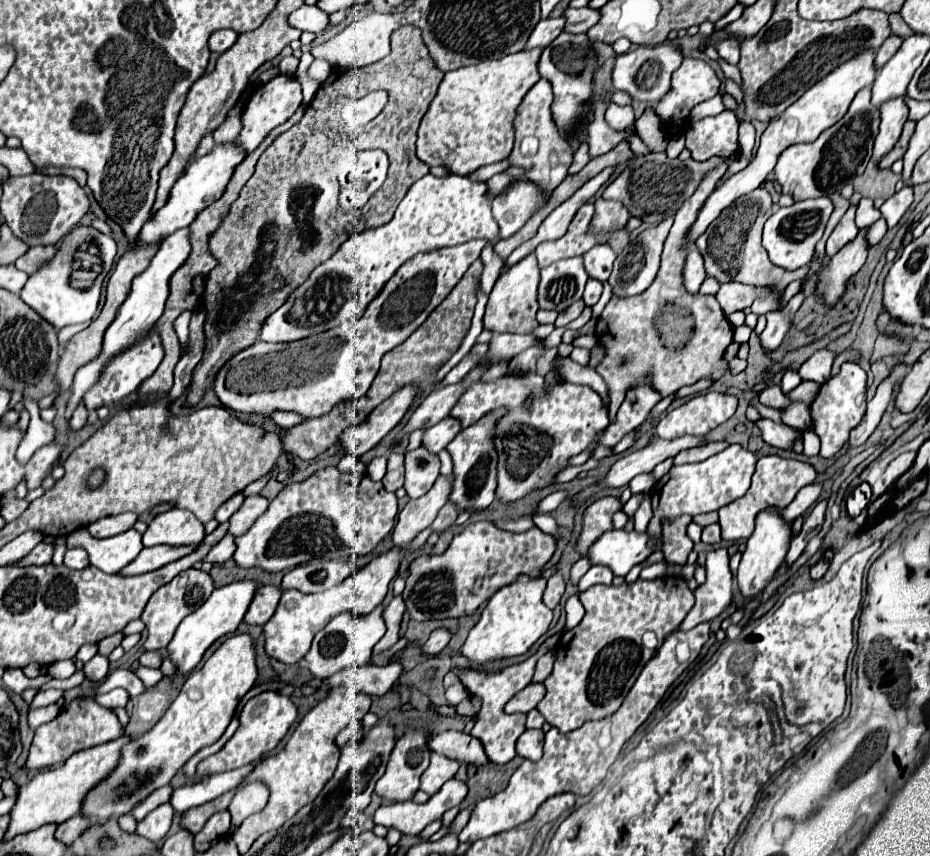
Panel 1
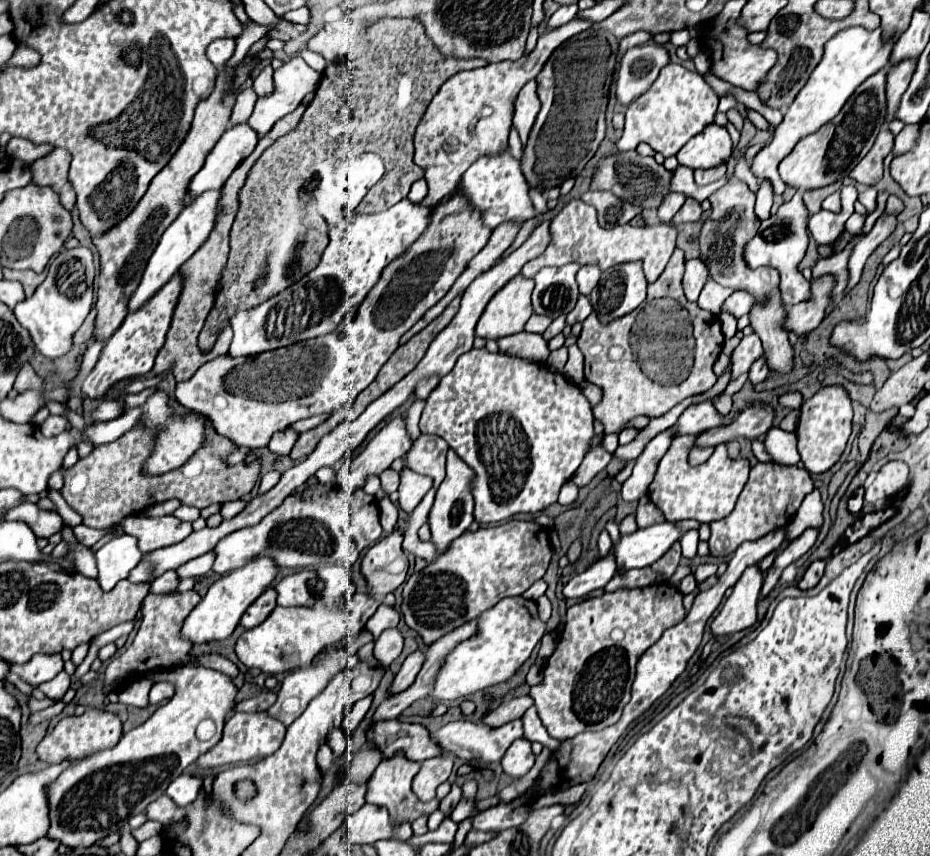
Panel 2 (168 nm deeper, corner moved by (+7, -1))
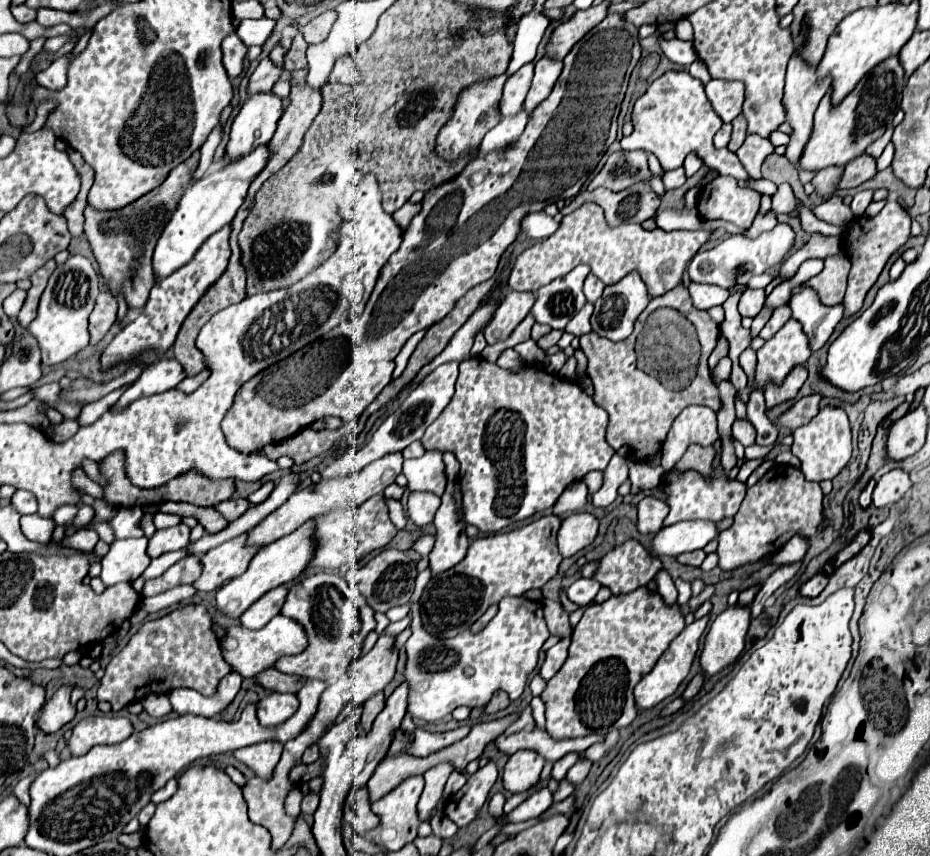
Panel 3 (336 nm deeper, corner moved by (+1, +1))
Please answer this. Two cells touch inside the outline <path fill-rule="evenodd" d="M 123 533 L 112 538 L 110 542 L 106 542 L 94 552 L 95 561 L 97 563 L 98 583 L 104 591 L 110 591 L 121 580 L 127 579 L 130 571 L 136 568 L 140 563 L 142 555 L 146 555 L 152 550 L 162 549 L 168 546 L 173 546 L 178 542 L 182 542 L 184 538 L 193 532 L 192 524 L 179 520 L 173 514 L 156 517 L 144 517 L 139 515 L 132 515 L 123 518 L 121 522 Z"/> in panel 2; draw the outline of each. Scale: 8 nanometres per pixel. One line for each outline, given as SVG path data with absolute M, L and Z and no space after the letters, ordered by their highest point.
M173 514L156 517L132 515L121 522L123 533L136 537L137 546L143 555L182 542L193 532L192 524L179 520Z
M122 533L106 542L94 552L97 563L98 583L104 591L110 591L121 580L127 579L130 571L142 559L137 540L131 534Z

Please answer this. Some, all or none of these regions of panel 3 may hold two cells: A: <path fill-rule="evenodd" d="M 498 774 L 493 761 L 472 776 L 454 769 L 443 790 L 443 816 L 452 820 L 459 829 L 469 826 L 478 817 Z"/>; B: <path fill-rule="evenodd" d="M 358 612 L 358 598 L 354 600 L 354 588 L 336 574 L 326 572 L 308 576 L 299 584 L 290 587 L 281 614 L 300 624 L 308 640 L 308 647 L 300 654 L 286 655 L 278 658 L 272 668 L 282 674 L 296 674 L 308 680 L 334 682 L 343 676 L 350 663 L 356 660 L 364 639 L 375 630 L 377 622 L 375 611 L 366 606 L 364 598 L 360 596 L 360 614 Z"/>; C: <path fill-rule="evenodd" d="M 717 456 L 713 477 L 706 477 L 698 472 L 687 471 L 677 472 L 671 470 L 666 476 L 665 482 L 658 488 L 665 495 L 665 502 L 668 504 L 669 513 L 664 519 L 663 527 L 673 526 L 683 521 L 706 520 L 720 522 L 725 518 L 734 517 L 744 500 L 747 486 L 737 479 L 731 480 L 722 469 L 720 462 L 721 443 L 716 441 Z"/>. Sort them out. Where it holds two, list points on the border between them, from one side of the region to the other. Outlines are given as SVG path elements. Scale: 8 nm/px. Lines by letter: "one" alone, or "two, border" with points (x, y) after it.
A: two, border (467, 775), (463, 784), (444, 799)
B: one
C: one

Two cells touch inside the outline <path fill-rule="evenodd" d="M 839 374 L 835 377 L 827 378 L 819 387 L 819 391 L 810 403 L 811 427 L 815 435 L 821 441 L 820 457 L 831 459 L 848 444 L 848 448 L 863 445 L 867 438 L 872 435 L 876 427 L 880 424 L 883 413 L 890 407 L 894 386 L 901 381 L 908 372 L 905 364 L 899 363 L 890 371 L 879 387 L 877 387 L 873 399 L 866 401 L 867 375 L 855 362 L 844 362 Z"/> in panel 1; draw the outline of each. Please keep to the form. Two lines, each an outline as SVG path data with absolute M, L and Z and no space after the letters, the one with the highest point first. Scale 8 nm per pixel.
M844 362L839 374L827 378L819 387L819 391L810 403L811 427L821 441L820 457L831 459L848 444L851 430L863 420L866 413L867 375L855 362Z
M899 363L892 368L891 374L878 385L873 399L866 402L866 413L863 420L855 429L851 430L848 441L849 449L863 445L875 431L881 422L883 413L890 407L894 386L906 377L908 370L905 364Z

